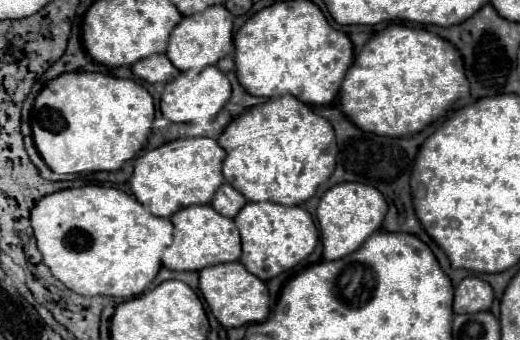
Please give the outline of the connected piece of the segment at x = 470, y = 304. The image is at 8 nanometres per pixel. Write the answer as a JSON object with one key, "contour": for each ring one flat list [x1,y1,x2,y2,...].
{"contour":[[467,276,455,288,453,312,467,314,467,312,489,310,491,302,493,302,493,288,475,276]]}

